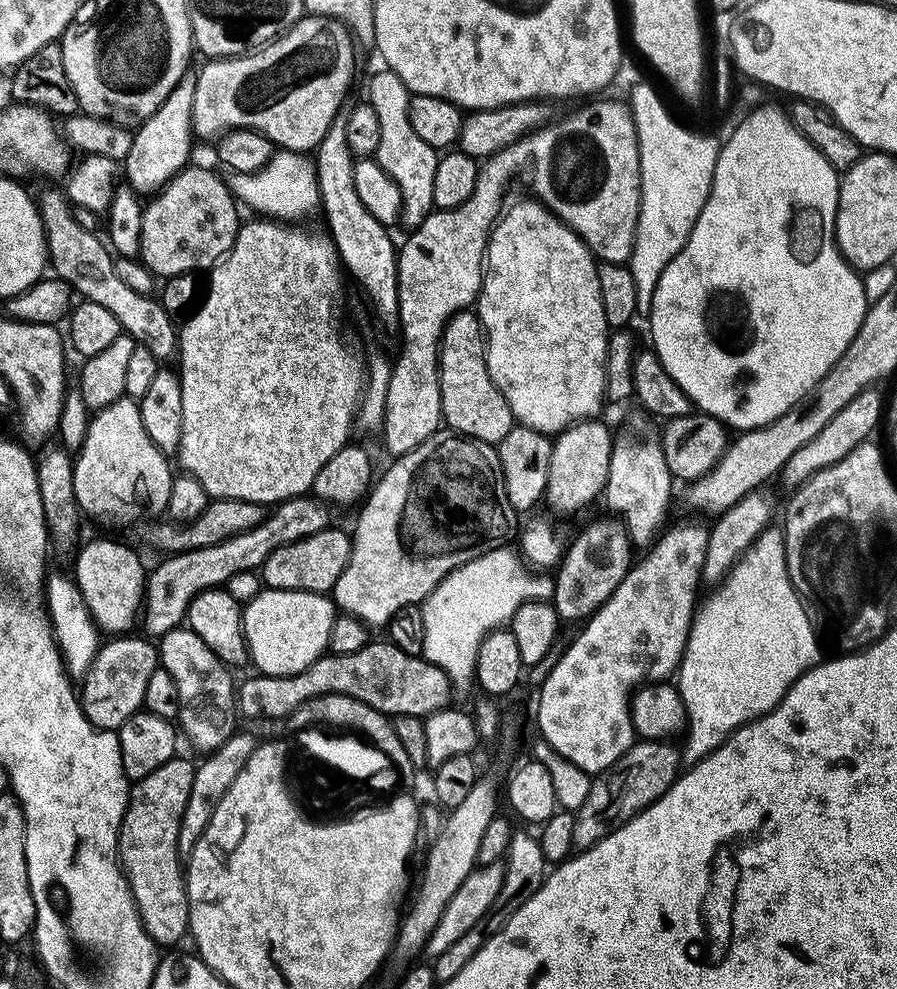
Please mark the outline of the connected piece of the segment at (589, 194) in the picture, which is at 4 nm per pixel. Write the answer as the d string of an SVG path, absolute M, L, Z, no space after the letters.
M596 98L593 104L588 104L585 108L580 108L577 112L572 112L569 116L553 119L551 124L542 126L538 130L534 130L529 136L523 136L518 142L514 142L514 146L506 146L506 150L502 150L498 154L487 157L479 165L477 174L477 182L474 184L473 193L470 194L468 200L462 202L457 208L450 208L444 211L433 210L429 212L428 217L423 220L416 229L409 231L408 241L401 243L398 248L396 261L398 262L398 314L400 315L400 327L398 336L404 341L400 344L400 354L391 365L392 373L388 379L388 389L386 390L386 402L384 403L384 422L382 425L382 433L384 432L384 448L389 452L389 457L395 458L406 454L410 450L414 450L414 446L422 446L422 442L426 442L426 438L430 438L435 432L441 431L442 428L442 390L440 389L440 336L444 332L445 322L451 318L455 312L463 312L471 309L475 305L479 294L480 287L484 281L484 262L488 250L488 237L492 234L492 227L502 215L504 204L504 191L511 186L512 180L520 179L526 187L529 188L531 195L539 200L541 204L548 207L548 211L554 213L557 218L566 226L570 226L575 232L584 239L585 246L591 250L597 261L606 264L622 264L627 265L628 260L632 257L632 247L634 246L634 238L636 237L636 227L638 226L638 214L640 213L640 147L638 146L638 134L634 126L634 118L632 117L631 107L627 103L624 104L620 100L600 100L604 98Z

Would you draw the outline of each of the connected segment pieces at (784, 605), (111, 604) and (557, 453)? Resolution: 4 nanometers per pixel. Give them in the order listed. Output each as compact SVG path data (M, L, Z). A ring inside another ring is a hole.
M770 526L764 531L759 538L747 549L740 557L739 562L725 576L719 586L713 591L715 592L708 601L699 605L698 611L692 621L692 629L688 635L688 644L684 648L684 657L680 659L678 669L678 687L680 697L684 703L684 711L686 713L686 724L688 741L682 744L682 760L685 765L691 766L699 762L702 758L706 758L714 750L718 750L718 746L722 746L727 742L728 737L732 735L736 729L744 724L749 724L752 720L757 720L759 716L764 716L767 712L773 712L780 704L780 699L792 689L792 683L798 679L802 673L809 672L811 668L815 668L820 656L820 644L818 633L812 626L812 620L808 616L808 611L804 609L804 604L800 601L800 596L793 588L790 582L789 572L786 570L785 558L785 538L784 531L781 527Z
M92 540L75 553L74 581L101 633L128 634L137 627L144 603L146 567L132 548L116 540ZM80 552L80 553L79 553Z
M593 418L590 420L579 420L569 428L563 428L555 433L552 440L552 453L550 454L550 478L548 479L548 491L546 493L546 504L549 504L556 512L580 512L587 504L592 504L601 499L604 487L608 481L610 470L610 458L612 457L612 446L614 435L603 424L603 419Z

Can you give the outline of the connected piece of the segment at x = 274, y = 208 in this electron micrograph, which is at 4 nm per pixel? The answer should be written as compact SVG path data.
M287 150L277 151L269 160L254 173L237 175L236 181L231 181L230 187L241 205L249 204L253 213L264 218L271 218L281 222L300 222L303 216L308 216L312 211L320 208L320 191L318 190L318 178L316 177L316 165L307 155Z

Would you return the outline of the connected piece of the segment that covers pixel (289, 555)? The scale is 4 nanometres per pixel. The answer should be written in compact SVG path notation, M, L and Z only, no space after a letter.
M329 526L318 534L310 534L298 542L278 546L278 550L274 550L270 558L266 558L262 569L262 580L267 587L278 590L328 594L338 582L342 570L346 570L351 553L351 535L347 531L344 533L340 528Z

